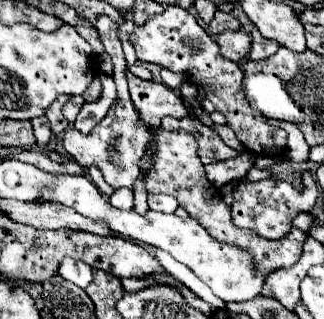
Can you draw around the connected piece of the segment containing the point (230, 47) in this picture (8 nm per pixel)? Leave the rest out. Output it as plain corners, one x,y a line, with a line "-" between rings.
239,29
239,31
225,31
217,37
217,45
221,49
221,55
229,61
243,61
247,59
249,55
249,47
251,47
251,41
249,41
249,35

